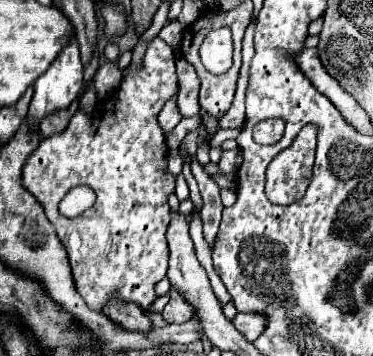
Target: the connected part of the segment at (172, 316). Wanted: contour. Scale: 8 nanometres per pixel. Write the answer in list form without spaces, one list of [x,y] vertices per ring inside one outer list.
[[[170,286],[168,294],[170,294],[170,300],[162,312],[162,318],[168,324],[182,324],[196,316],[196,308],[188,300],[184,300],[184,296],[180,296],[180,292],[174,286]]]

